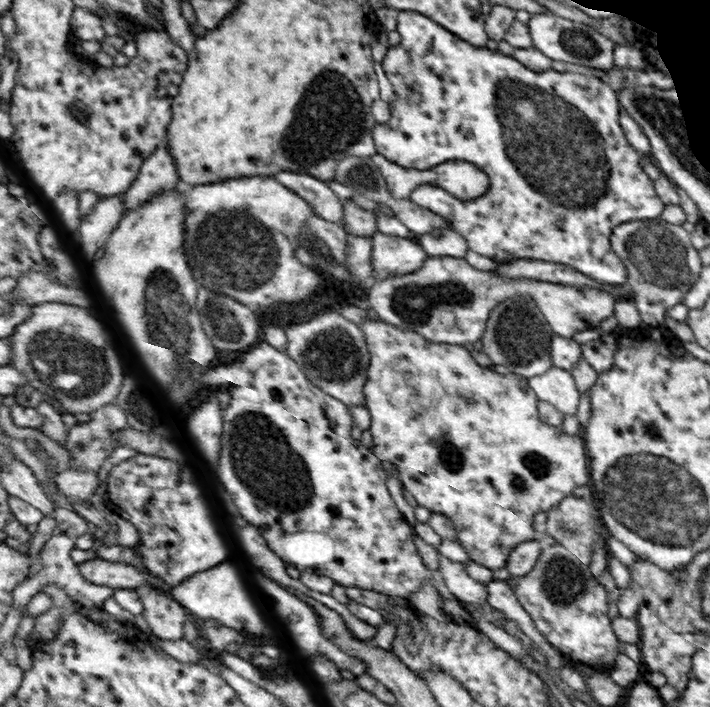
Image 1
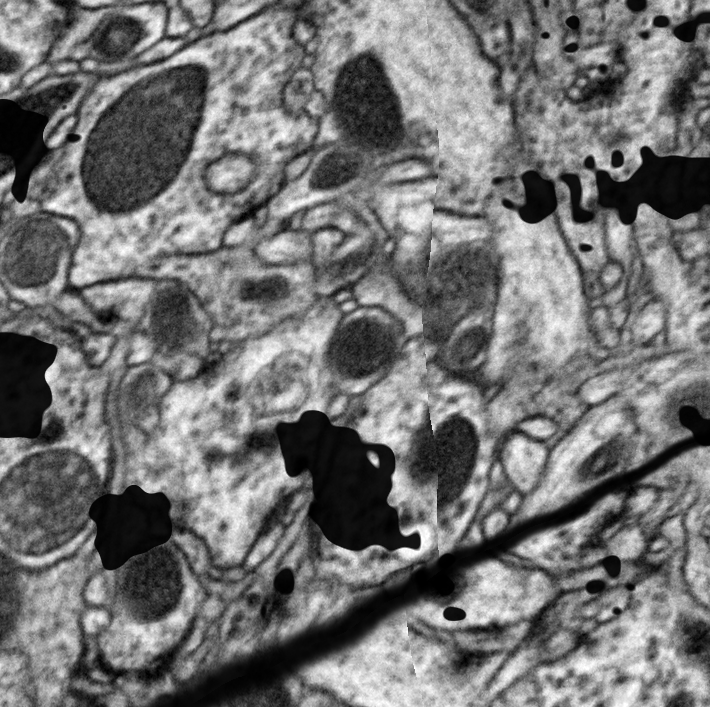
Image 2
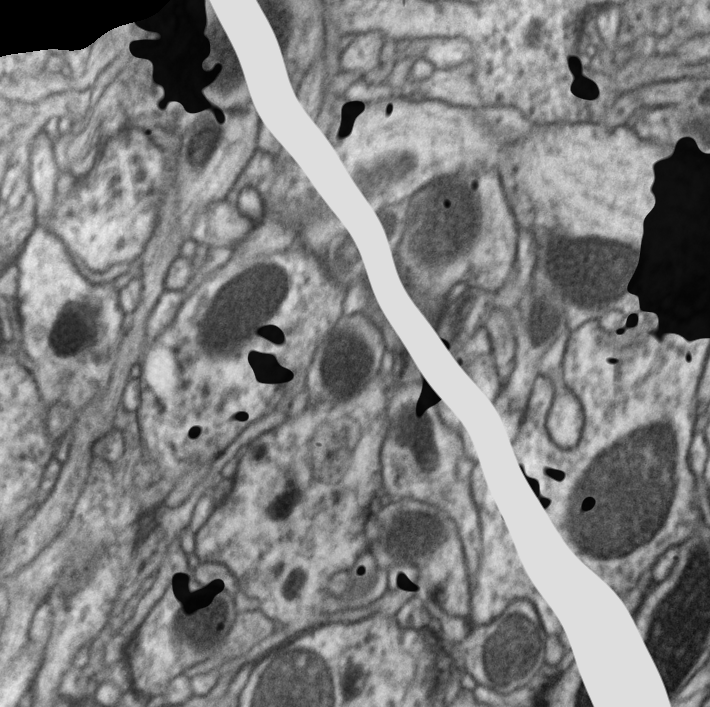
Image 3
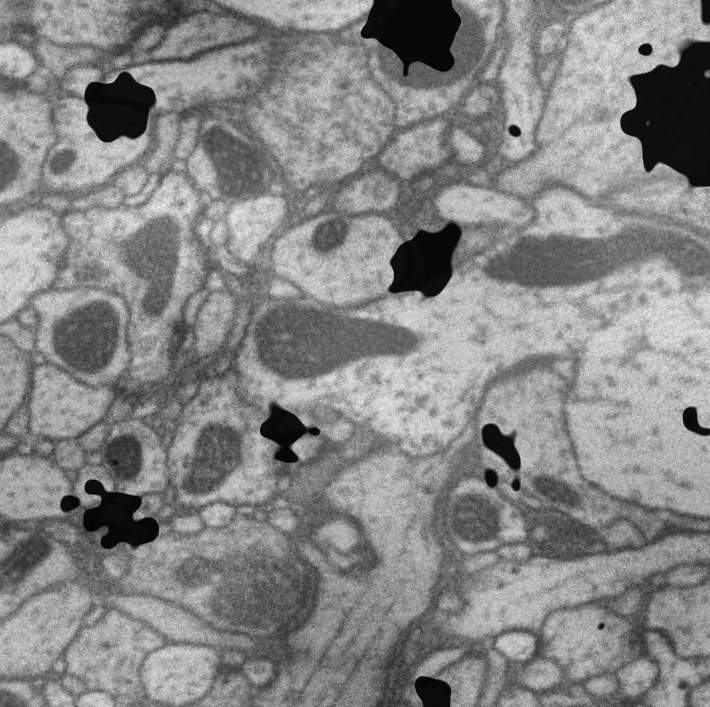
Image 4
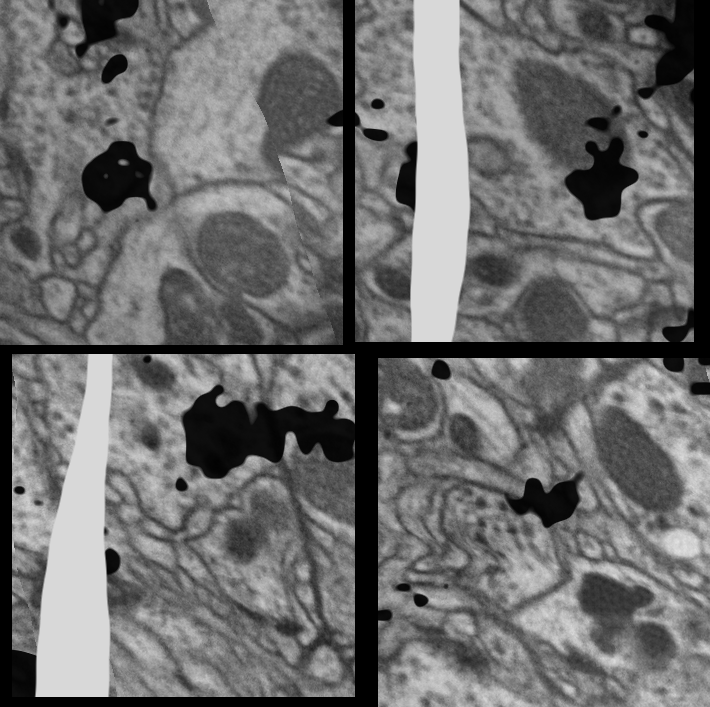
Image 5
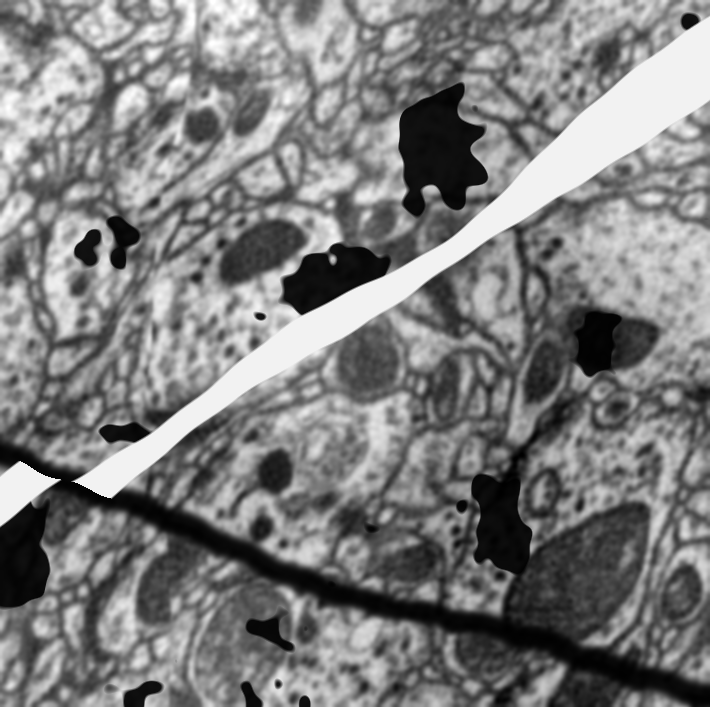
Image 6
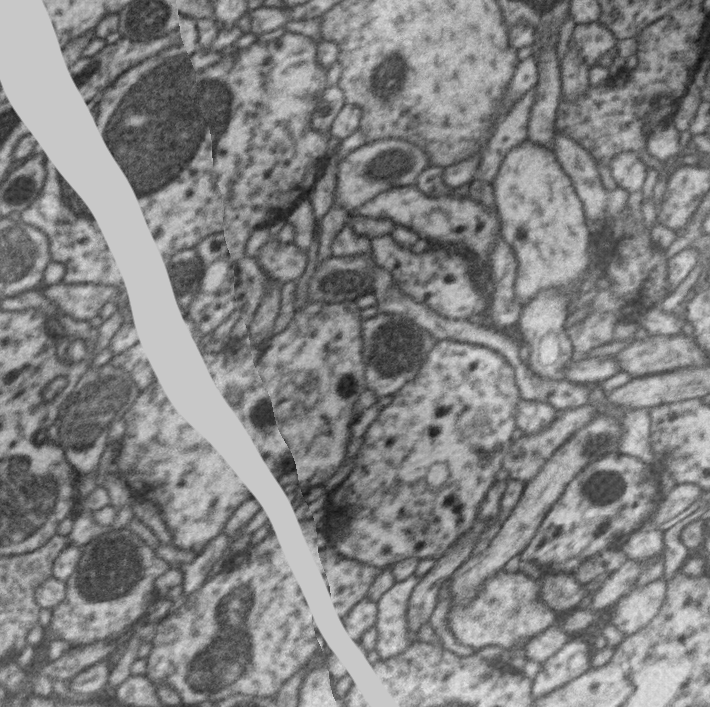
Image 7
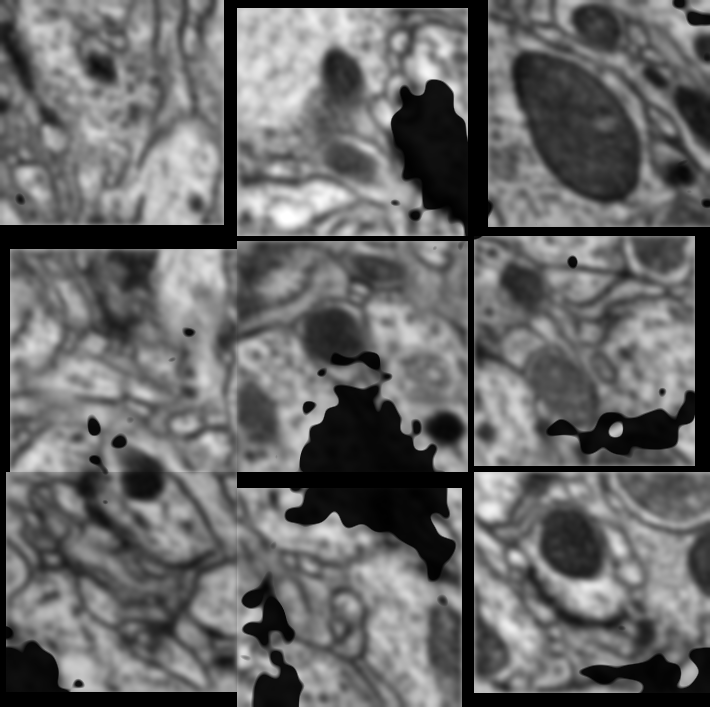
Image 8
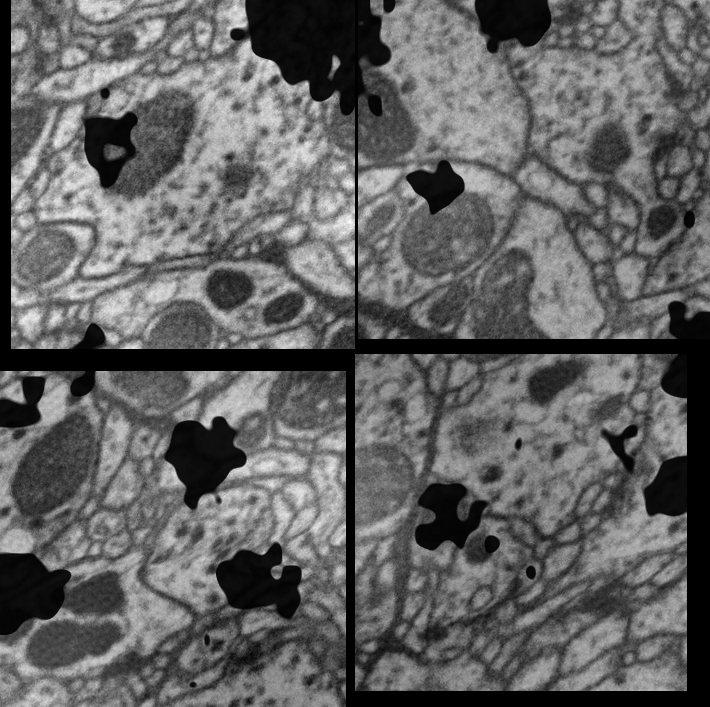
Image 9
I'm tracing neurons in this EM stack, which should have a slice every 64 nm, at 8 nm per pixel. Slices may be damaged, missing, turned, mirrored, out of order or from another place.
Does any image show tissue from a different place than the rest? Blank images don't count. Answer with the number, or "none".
4

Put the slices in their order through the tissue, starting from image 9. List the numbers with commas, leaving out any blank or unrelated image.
9, 5, 1, 3, 2, 6, 8, 7

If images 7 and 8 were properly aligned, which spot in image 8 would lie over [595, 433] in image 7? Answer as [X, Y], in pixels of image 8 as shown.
[155, 457]

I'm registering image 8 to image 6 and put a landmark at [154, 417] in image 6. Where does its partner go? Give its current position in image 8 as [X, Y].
[391, 545]

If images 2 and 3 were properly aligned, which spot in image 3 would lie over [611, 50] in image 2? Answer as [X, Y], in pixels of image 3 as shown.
[610, 14]

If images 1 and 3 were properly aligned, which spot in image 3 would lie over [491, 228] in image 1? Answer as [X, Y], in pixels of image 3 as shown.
[530, 460]

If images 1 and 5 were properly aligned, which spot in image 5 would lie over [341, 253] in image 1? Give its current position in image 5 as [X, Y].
[329, 230]

